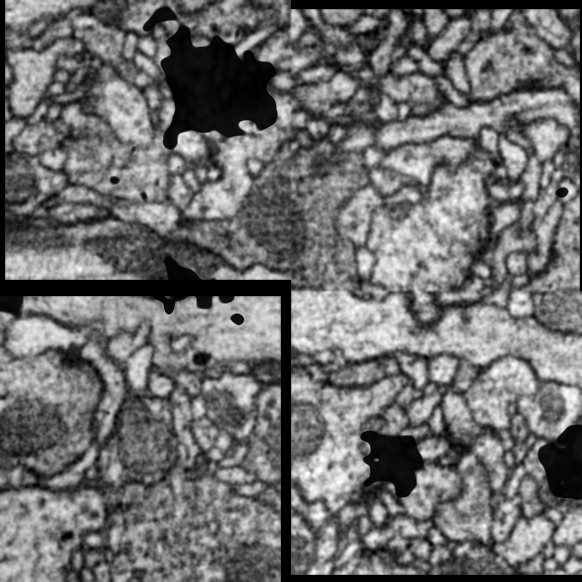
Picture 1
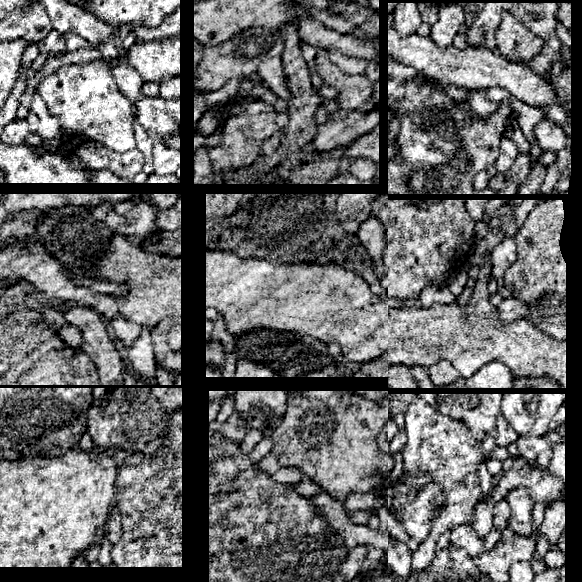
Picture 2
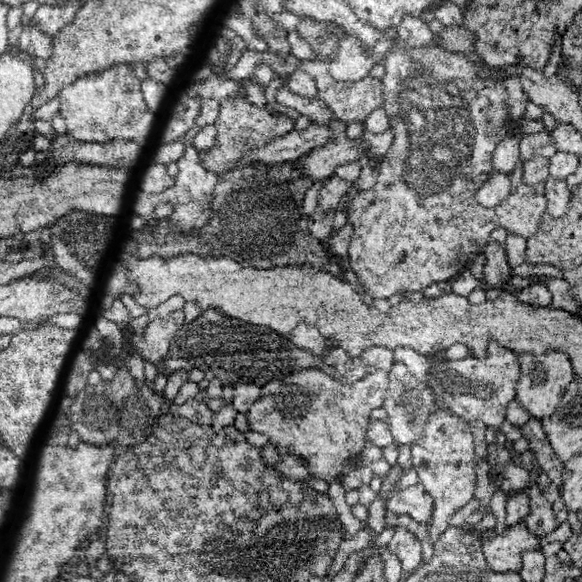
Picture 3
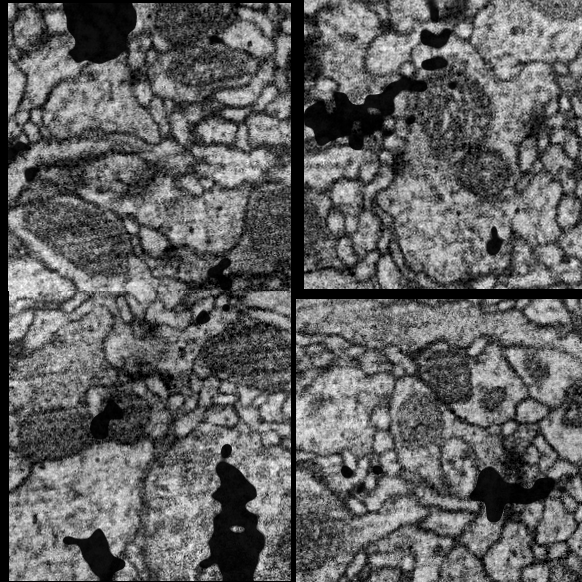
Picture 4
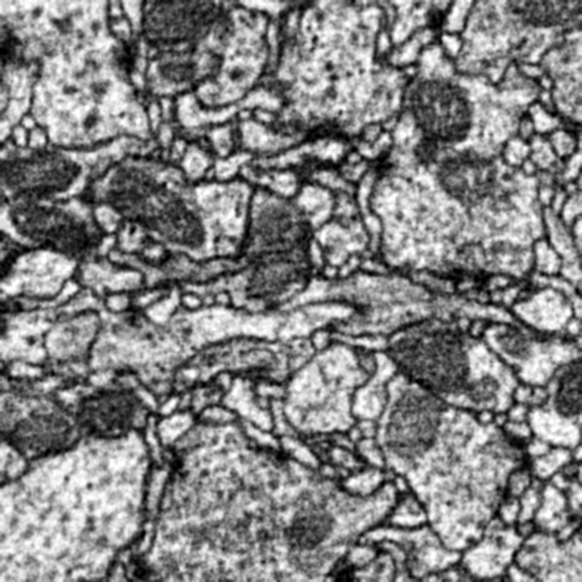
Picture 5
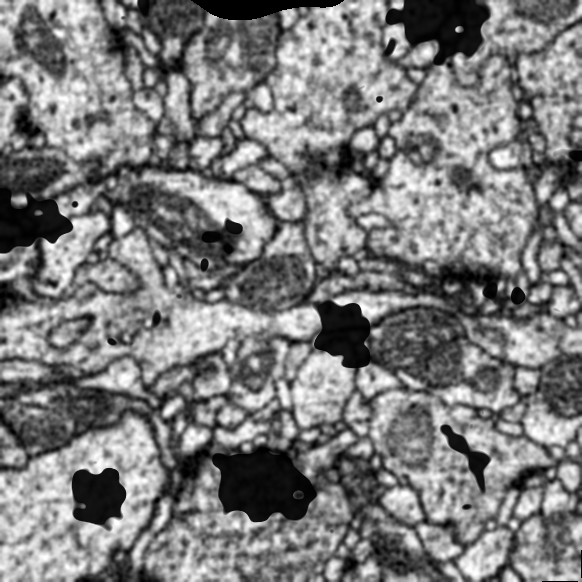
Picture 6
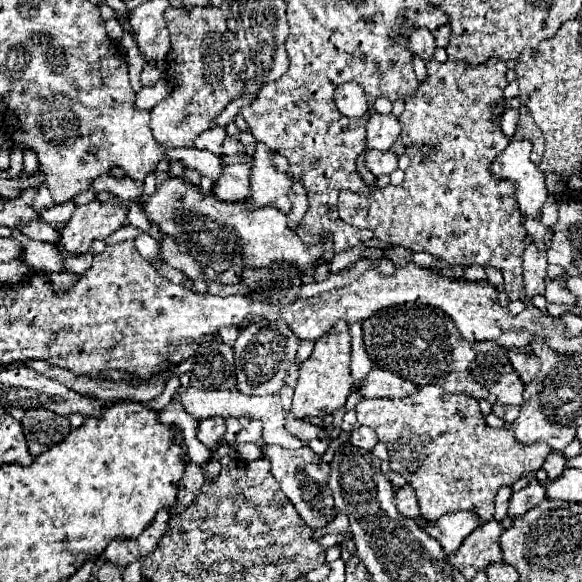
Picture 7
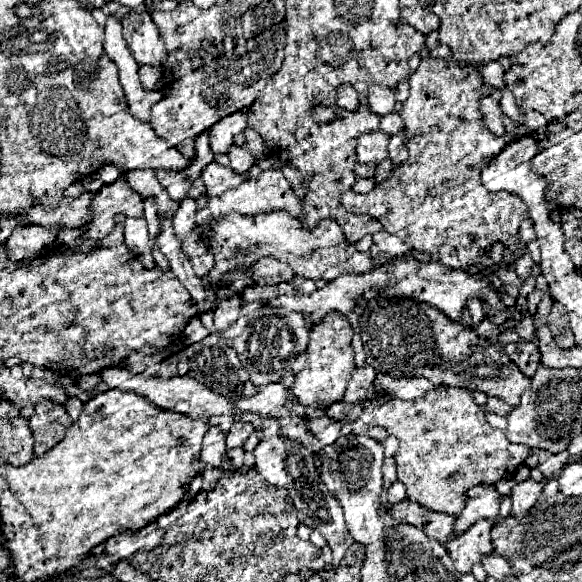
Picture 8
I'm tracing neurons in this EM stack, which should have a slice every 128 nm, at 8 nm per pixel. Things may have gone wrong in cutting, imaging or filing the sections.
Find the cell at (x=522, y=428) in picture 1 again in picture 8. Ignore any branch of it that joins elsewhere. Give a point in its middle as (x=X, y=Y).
(x=526, y=356)

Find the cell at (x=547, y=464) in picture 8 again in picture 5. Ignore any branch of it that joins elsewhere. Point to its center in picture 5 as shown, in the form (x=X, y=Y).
(x=581, y=503)

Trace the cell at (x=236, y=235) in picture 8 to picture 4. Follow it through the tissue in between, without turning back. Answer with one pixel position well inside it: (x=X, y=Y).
(x=210, y=225)

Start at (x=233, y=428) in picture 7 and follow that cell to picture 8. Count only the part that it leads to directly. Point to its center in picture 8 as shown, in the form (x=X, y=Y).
(x=241, y=430)

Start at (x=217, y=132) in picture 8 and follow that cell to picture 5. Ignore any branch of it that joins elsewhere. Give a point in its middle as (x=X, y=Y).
(x=196, y=161)

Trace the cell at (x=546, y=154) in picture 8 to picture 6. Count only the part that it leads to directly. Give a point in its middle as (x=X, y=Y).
(x=581, y=72)

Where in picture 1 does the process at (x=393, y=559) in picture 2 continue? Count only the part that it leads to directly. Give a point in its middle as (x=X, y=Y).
(x=422, y=548)

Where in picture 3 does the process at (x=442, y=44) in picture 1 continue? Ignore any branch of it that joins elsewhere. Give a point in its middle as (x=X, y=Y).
(x=449, y=14)

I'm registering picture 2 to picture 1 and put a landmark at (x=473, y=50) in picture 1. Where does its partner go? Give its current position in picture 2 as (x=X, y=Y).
(x=464, y=43)

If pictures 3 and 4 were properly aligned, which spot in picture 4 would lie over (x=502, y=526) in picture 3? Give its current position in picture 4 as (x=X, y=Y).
(x=512, y=535)

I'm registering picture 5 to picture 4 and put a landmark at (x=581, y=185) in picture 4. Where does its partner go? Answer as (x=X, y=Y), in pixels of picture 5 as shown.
(x=568, y=188)

